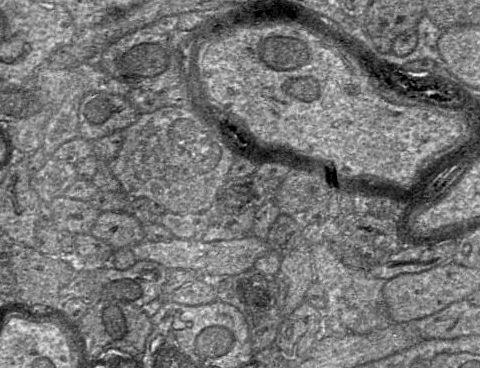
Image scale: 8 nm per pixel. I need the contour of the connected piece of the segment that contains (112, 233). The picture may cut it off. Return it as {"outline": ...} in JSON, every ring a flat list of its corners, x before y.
{"outline":[[124,211,100,212,90,234,114,250,130,248,144,240,142,224]]}

